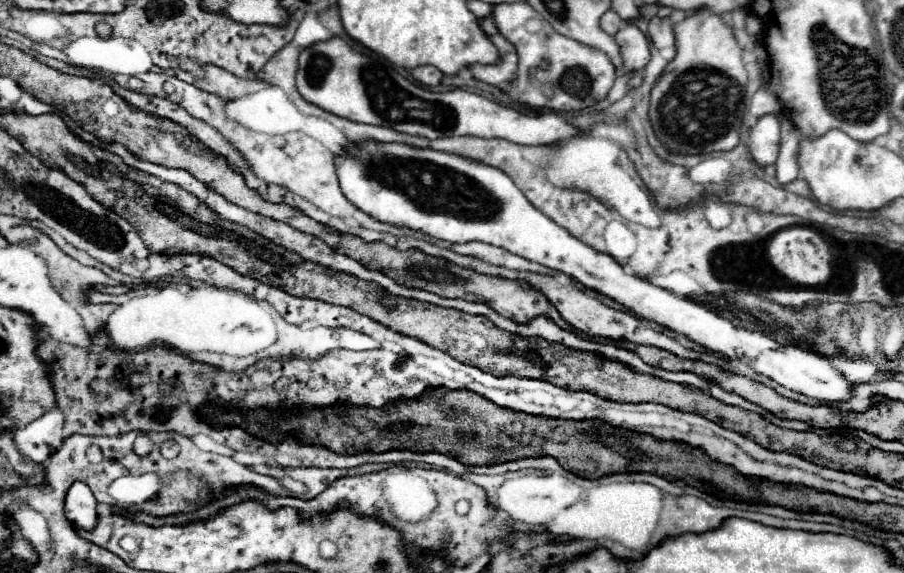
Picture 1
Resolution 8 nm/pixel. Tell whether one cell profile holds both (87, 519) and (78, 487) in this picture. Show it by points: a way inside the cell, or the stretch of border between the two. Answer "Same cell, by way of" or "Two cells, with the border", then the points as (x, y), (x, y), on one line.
Same cell, by way of (77, 508)

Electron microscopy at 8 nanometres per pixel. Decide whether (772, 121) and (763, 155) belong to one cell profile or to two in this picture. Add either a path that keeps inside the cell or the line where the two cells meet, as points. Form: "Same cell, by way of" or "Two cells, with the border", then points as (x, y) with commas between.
Same cell, by way of (762, 138)

